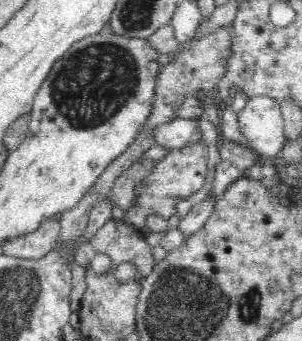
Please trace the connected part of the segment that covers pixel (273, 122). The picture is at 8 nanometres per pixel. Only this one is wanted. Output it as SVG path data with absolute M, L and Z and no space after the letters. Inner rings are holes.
M253 95L248 97L245 107L237 111L237 125L241 131L244 143L253 149L257 158L273 161L277 153L281 152L282 145L286 140L284 135L284 119L280 103L267 95Z

